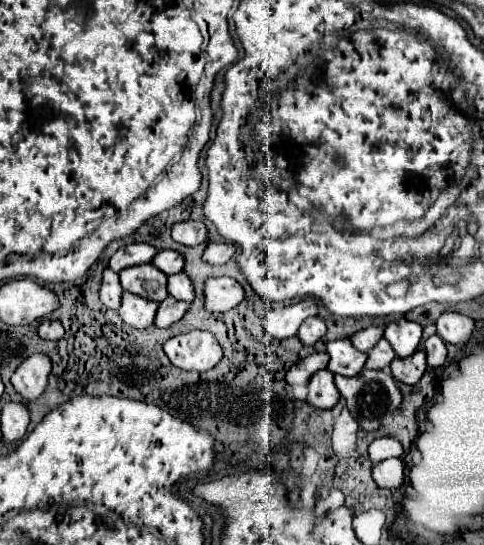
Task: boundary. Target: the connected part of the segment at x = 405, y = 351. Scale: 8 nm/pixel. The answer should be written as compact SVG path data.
M401 318L401 320L393 320L385 328L385 338L391 342L395 354L399 358L405 358L417 350L419 342L421 342L421 332L423 332L423 328L417 322Z

